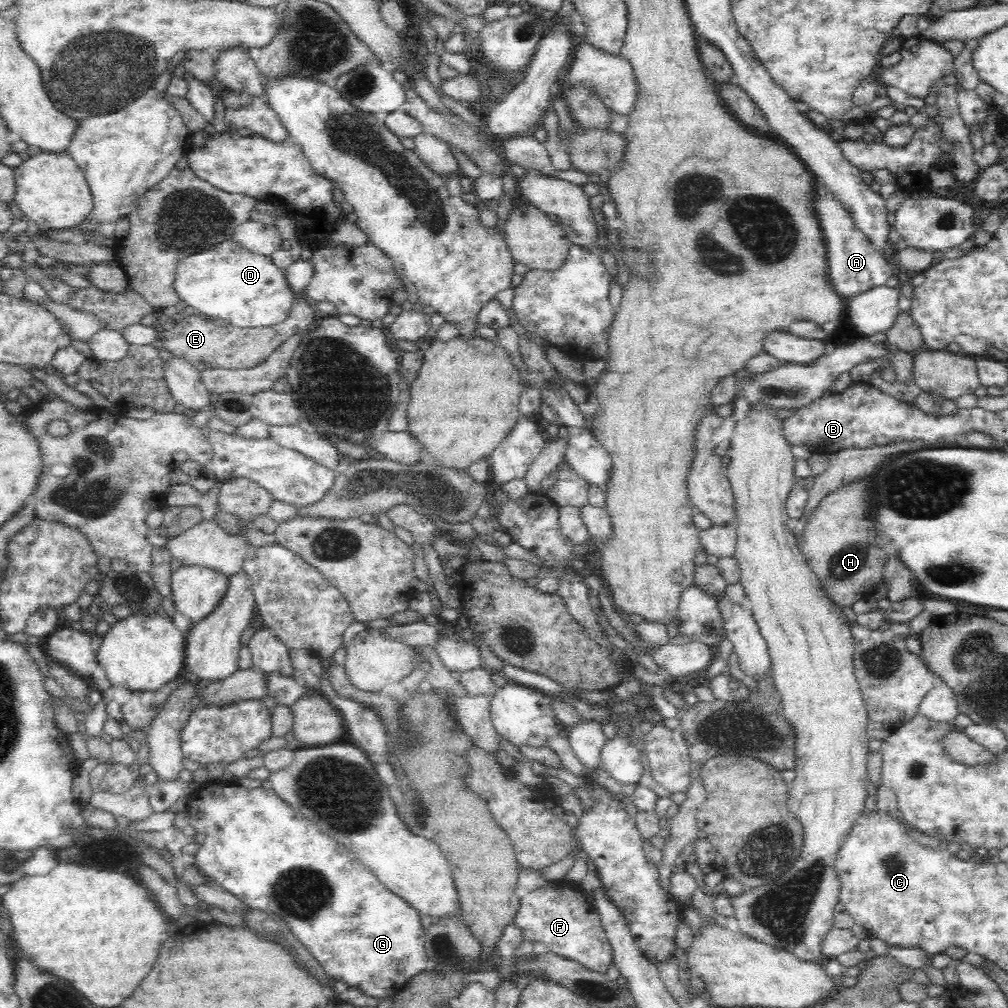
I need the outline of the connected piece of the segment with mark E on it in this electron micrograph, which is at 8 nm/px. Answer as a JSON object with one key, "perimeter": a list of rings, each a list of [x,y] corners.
{"perimeter":[[[294,300],[292,310],[284,322],[270,327],[258,329],[239,328],[236,326],[216,326],[207,317],[188,315],[166,331],[159,332],[163,349],[169,350],[177,358],[184,358],[192,364],[203,362],[208,368],[224,368],[228,370],[244,370],[254,368],[265,362],[278,346],[299,332],[310,330],[314,323],[315,308],[310,301]]]}

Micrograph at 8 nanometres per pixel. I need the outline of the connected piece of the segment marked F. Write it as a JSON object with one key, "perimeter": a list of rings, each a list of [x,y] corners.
{"perimeter":[[[566,880],[551,882],[546,888],[538,888],[520,901],[514,918],[515,925],[532,944],[540,942],[548,950],[596,973],[606,974],[613,961],[613,951],[607,939],[596,907],[580,893],[580,888]]]}

